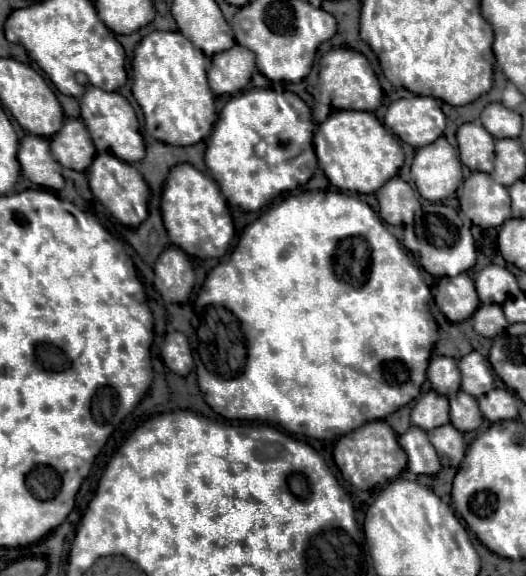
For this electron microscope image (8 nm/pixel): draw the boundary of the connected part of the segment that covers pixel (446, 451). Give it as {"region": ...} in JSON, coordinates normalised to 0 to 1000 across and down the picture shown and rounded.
{"region":[[[857,738],[831,741],[827,748],[816,748],[812,755],[816,755],[816,766],[823,769],[823,776],[831,780],[838,804],[846,811],[873,811],[873,804],[880,800],[880,790],[884,790],[880,755]]]}

